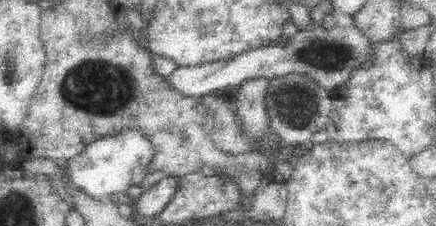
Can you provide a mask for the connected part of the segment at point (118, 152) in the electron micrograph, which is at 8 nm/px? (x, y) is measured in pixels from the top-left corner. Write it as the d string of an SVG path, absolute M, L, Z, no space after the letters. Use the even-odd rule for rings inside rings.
M126 125L119 129L114 129L111 133L98 135L93 142L88 142L76 156L70 158L68 166L70 166L69 176L84 188L90 195L94 195L98 200L109 200L113 193L123 192L134 184L140 184L147 173L152 171L153 161L155 160L154 144L142 127L134 127L134 125Z

